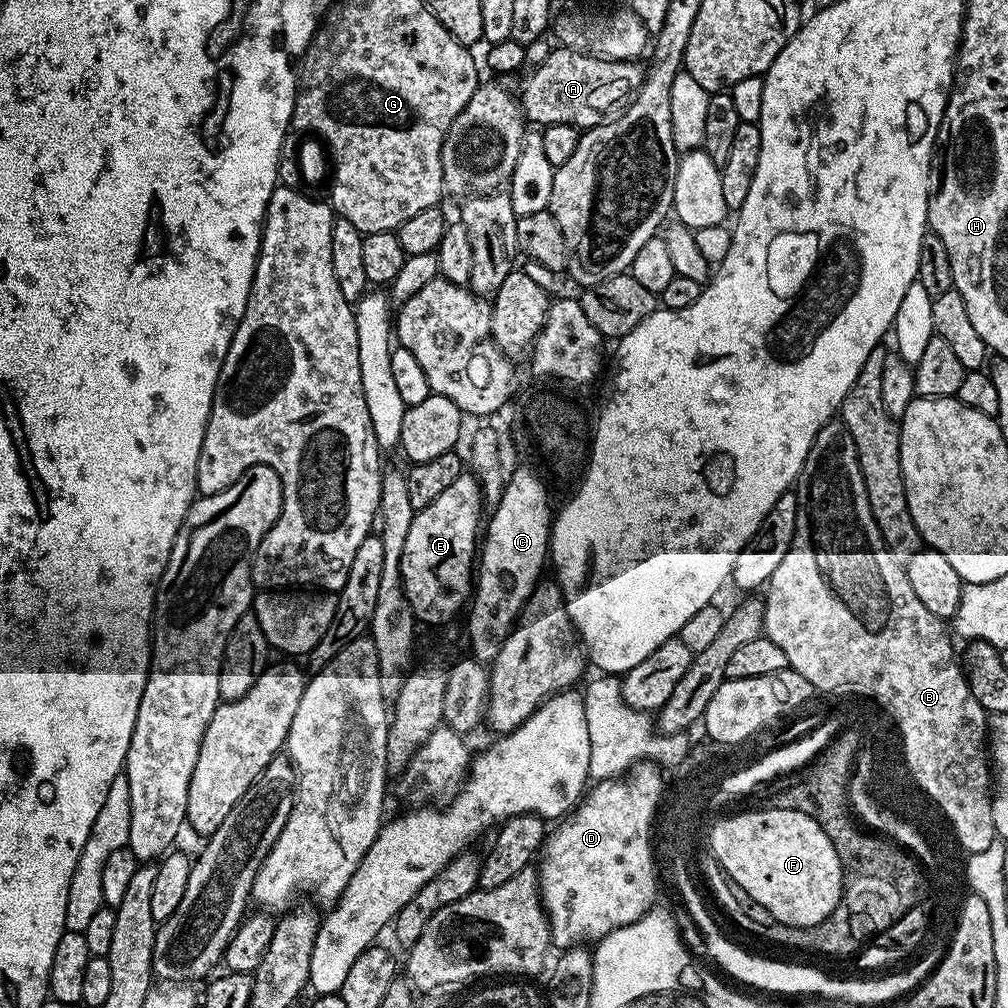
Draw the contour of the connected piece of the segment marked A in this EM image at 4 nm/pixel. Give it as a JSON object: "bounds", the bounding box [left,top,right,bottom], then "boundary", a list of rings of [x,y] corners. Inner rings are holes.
{"bounds":[518,46,646,130],"boundary":[[[556,46],[546,62],[531,69],[528,75],[518,92],[518,103],[531,123],[533,120],[540,124],[536,126],[573,124],[575,128],[587,130],[622,115],[634,94],[643,88],[646,68],[635,60],[599,60],[587,52]]]}

